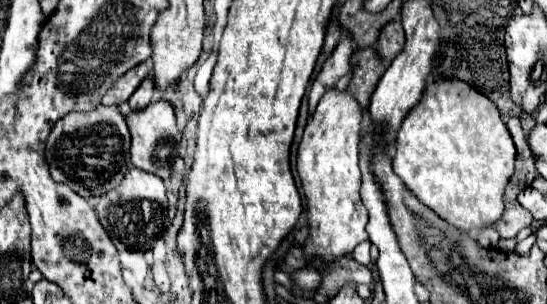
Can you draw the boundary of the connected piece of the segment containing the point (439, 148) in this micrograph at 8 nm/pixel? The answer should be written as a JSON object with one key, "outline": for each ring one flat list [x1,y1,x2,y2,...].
{"outline":[[441,80,427,86,421,104,401,122,393,172,447,224,477,232,503,216,503,190,513,174,513,162,515,144,497,106,465,82]]}

